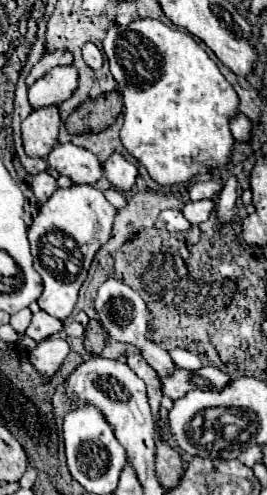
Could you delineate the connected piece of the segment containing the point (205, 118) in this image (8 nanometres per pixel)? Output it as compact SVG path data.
M136 19L128 25L128 29L112 25L102 45L110 63L110 71L120 85L124 99L124 125L120 139L126 151L148 169L156 183L184 183L192 175L204 173L210 167L220 167L228 161L234 145L228 119L238 111L238 95L222 77L208 53L186 31L172 29L156 19Z

